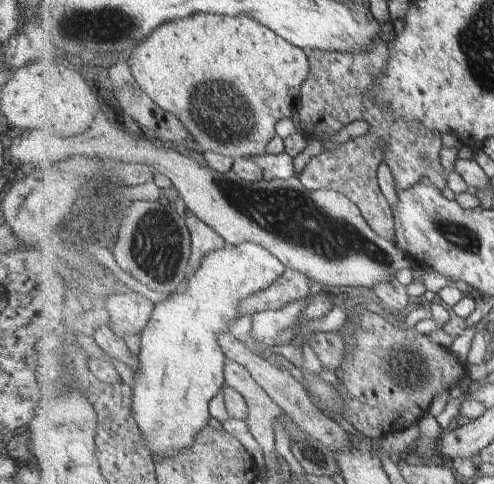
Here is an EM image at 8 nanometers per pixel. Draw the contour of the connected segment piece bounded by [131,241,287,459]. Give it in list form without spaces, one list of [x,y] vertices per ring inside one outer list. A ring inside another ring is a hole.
[[[247,241],[240,245],[226,245],[226,248],[204,256],[199,268],[190,271],[183,289],[156,304],[151,320],[142,332],[140,357],[144,374],[135,380],[131,404],[131,414],[143,436],[143,444],[149,447],[154,459],[191,446],[199,431],[209,424],[209,404],[225,385],[225,350],[221,350],[221,334],[237,326],[237,318],[245,314],[241,306],[246,298],[267,290],[286,270],[281,259],[260,244]]]

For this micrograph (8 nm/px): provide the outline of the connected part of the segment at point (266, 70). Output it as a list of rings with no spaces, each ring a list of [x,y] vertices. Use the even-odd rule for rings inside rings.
[[[195,13],[182,19],[172,20],[162,24],[153,34],[144,40],[133,52],[127,61],[131,73],[138,86],[147,94],[160,108],[173,113],[182,120],[183,125],[191,132],[192,138],[200,144],[202,153],[210,150],[221,150],[221,154],[232,154],[236,158],[256,159],[261,155],[269,154],[269,142],[277,138],[277,123],[282,118],[296,118],[299,102],[301,100],[302,86],[307,82],[309,74],[312,73],[312,66],[308,59],[309,52],[301,47],[295,46],[281,35],[273,32],[268,26],[261,24],[251,15],[214,15],[213,13]]]

